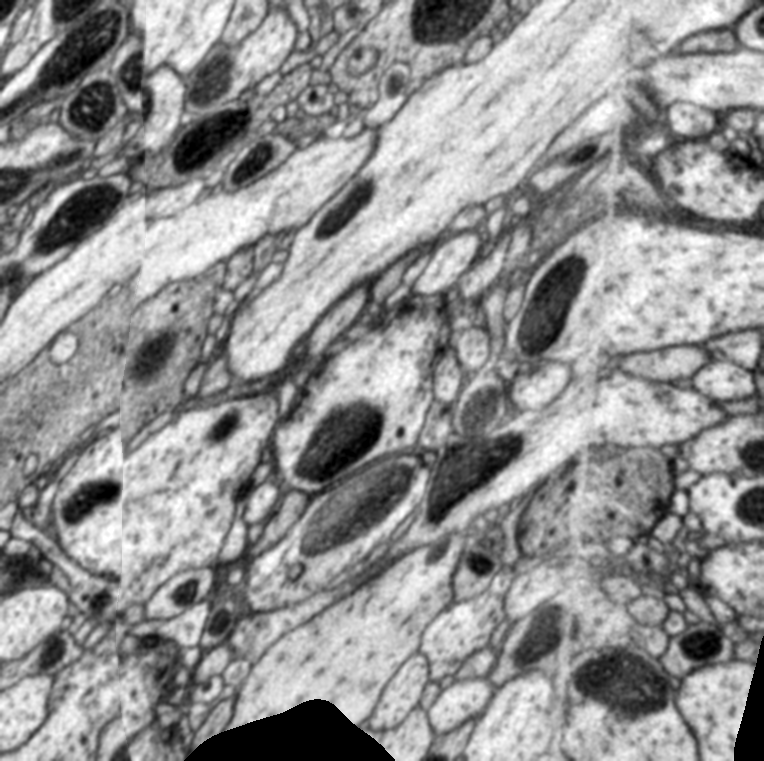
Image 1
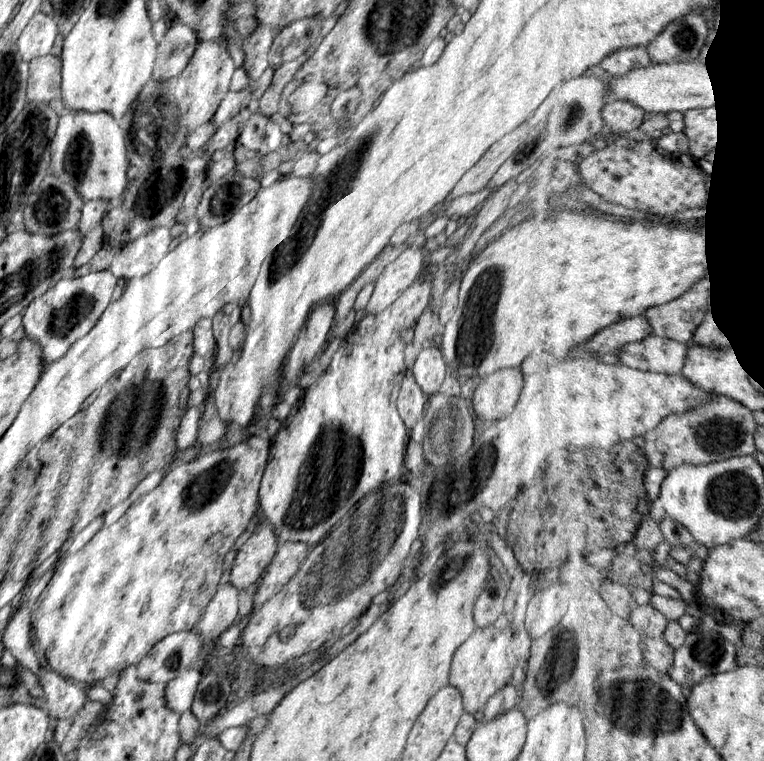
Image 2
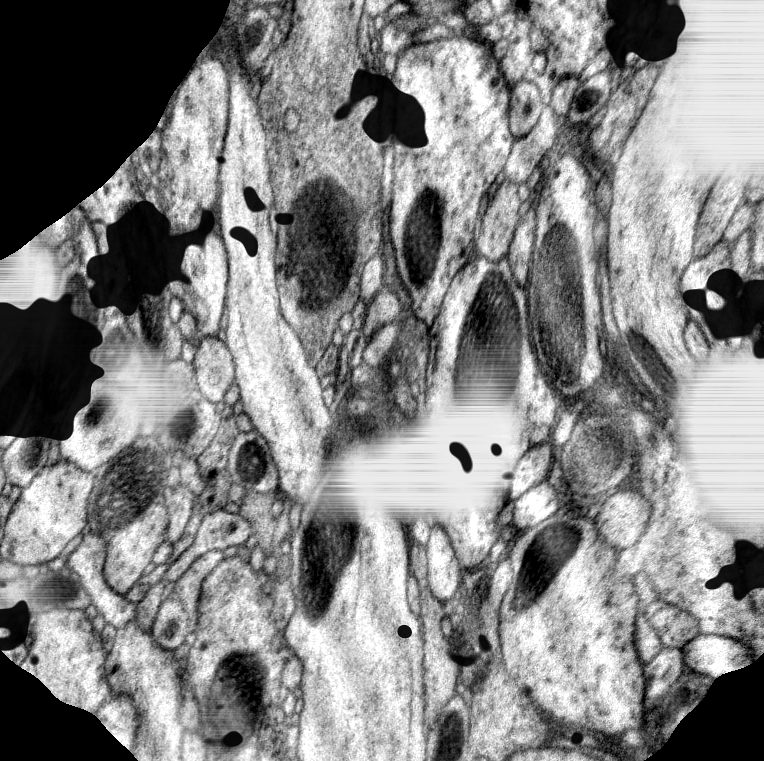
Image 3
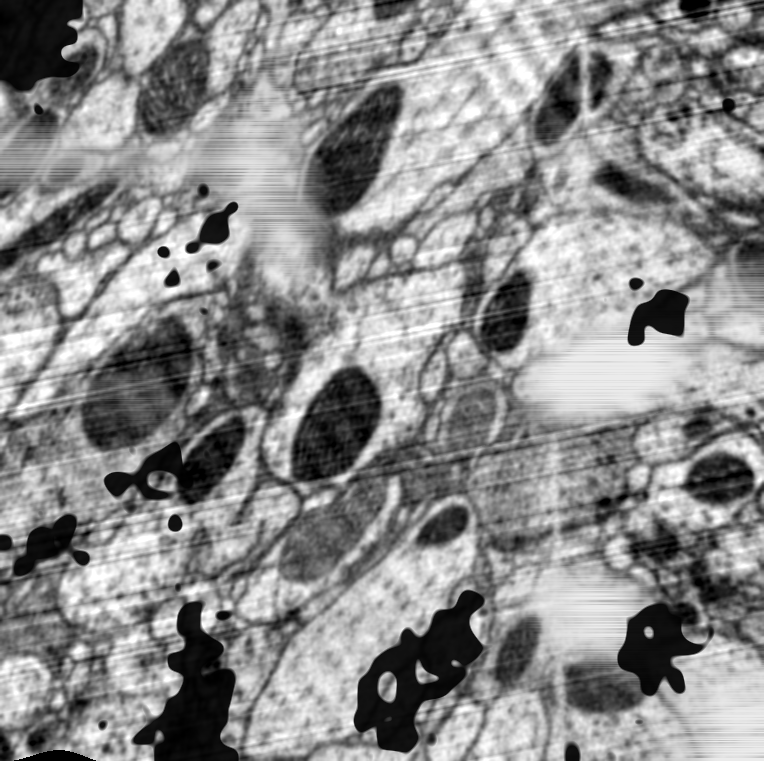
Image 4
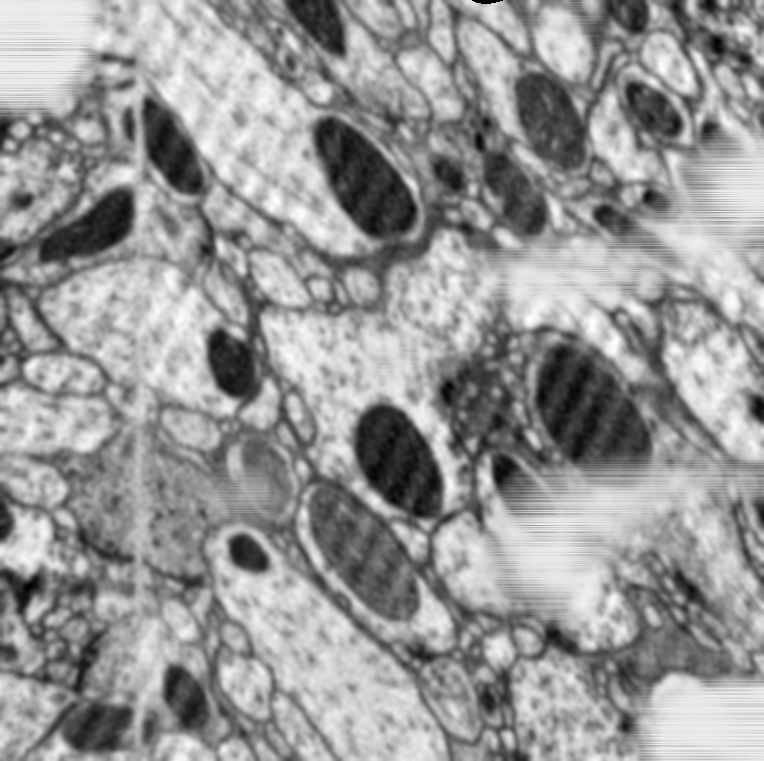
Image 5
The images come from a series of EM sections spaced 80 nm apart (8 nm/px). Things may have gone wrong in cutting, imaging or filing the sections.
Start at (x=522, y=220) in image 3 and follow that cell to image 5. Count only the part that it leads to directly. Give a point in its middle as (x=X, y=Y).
(x=418, y=543)

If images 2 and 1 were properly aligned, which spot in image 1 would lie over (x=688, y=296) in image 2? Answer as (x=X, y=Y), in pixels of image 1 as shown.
(x=754, y=325)

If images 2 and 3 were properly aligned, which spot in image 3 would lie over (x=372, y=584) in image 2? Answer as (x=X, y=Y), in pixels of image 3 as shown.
(x=585, y=286)

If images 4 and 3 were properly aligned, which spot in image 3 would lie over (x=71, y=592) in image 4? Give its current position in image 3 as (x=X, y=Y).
(x=429, y=67)

